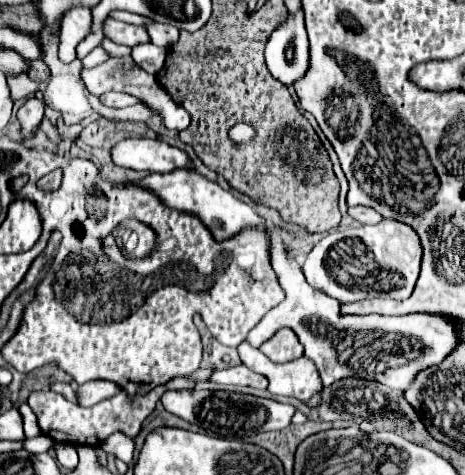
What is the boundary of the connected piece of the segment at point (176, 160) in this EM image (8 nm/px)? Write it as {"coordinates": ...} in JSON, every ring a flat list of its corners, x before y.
{"coordinates":[[133,138,119,142,113,148,113,162,125,168,147,172,173,172,177,168,195,168,185,150,169,146,163,140,149,138]]}

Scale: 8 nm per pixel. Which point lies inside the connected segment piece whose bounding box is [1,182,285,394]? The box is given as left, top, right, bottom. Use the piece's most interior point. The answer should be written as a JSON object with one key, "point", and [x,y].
{"point":[231,285]}

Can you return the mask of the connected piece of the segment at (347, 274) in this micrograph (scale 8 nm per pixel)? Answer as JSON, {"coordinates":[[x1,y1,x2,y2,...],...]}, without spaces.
{"coordinates":[[385,218,375,226,357,226,323,236,309,252,303,274,313,288,335,296,341,302,357,302,363,298,409,298,419,276,423,248,417,232,399,222]]}

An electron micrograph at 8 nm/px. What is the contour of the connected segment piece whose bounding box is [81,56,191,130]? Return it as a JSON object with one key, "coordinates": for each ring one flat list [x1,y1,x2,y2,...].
{"coordinates":[[127,56,127,58,109,58,107,62,103,62,101,66,93,68,93,70,83,68,83,70,81,70,81,78,83,78,87,90,89,90,91,94,95,94,95,96,101,96,103,92,109,92,109,90,121,90,121,92,127,92,127,94,137,96,141,102,145,102,145,104,149,104,153,110,157,110,159,116,163,118,165,126,171,128,171,130,185,130,185,128,189,126,189,122,191,122,189,112,187,112,183,106,177,106,177,104,171,100,171,96,157,84,155,76,149,76,145,70,141,70,141,68,133,62,131,56]]}

